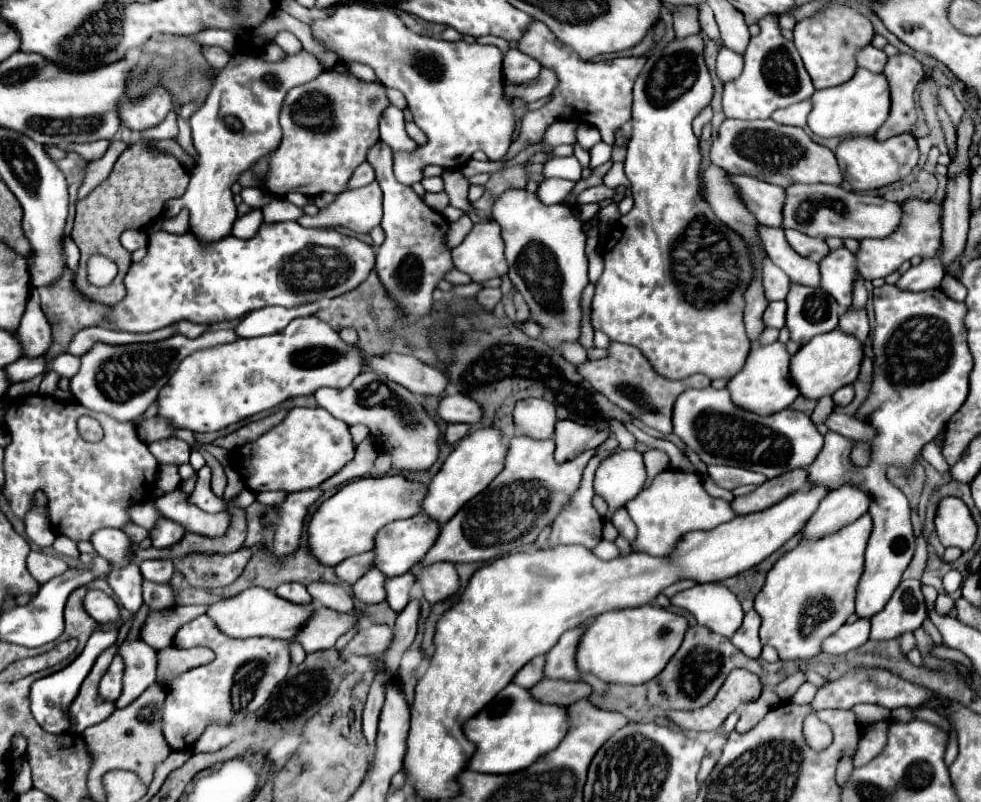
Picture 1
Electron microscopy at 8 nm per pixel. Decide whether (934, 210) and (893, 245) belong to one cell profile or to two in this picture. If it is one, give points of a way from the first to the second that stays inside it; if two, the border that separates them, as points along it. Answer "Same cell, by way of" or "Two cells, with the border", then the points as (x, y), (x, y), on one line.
Same cell, by way of (899, 246)

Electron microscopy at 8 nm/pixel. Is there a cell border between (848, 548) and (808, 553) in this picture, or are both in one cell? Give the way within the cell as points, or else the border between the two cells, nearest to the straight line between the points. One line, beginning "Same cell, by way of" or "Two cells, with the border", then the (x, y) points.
Same cell, by way of (845, 551)

